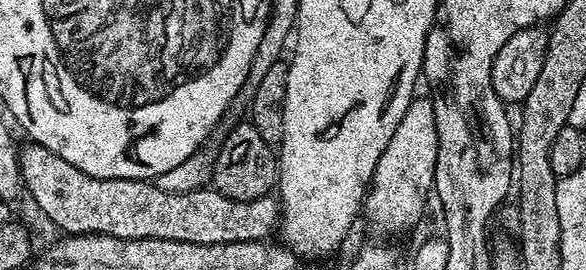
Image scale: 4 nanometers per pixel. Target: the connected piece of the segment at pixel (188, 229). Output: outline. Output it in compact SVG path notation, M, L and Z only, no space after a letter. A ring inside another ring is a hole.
M35 143L18 153L23 188L36 200L43 216L53 226L71 235L105 233L122 239L170 239L199 245L225 245L243 241L264 241L273 236L282 216L279 200L269 195L239 201L222 195L214 187L189 193L169 191L151 180L98 179L79 164L62 159Z

